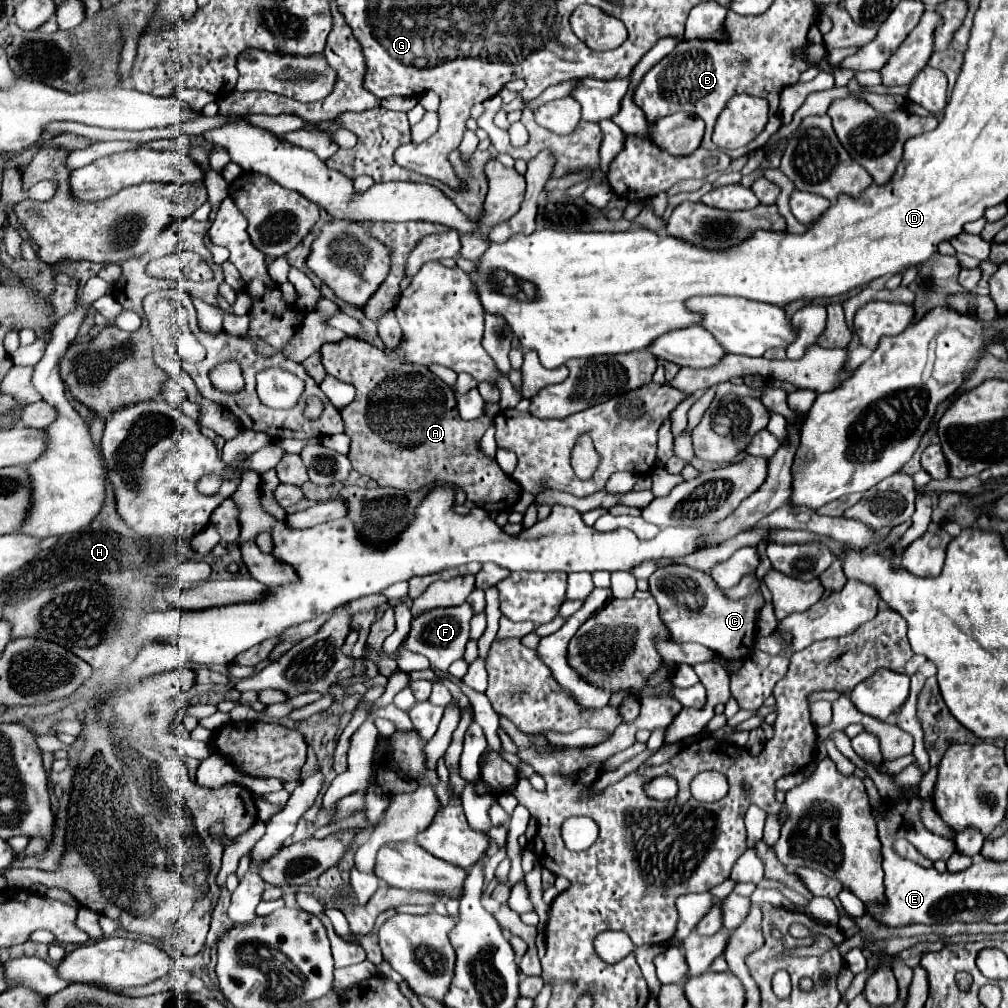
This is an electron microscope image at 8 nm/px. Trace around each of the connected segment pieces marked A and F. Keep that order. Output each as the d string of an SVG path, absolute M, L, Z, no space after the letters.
M347 336L341 342L323 344L321 352L323 352L325 370L331 376L349 382L357 388L355 402L341 410L345 422L345 434L351 436L349 458L357 472L367 474L379 486L391 486L399 490L419 490L435 482L459 486L469 502L477 504L479 508L485 508L487 512L505 512L513 508L513 504L519 500L523 492L521 486L517 486L517 482L499 468L495 458L483 454L483 450L479 448L479 440L485 434L485 430L491 426L491 418L481 416L469 422L463 420L457 412L457 400L453 388L447 386L441 378L437 378L427 366L417 366L413 362L403 362L403 360L391 360L389 366L387 354L365 340Z
M467 602L461 606L431 610L411 622L411 632L409 632L409 638L405 640L405 648L417 654L423 654L431 662L431 666L439 670L447 670L455 660L463 658L465 644L469 640L469 620L471 618L473 618L473 610Z

